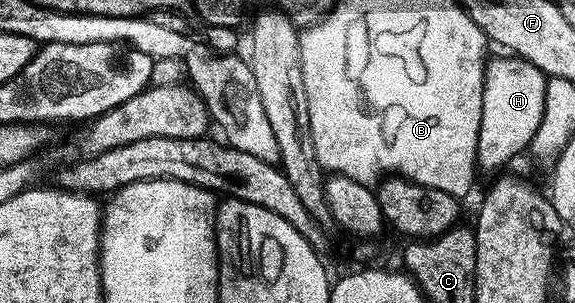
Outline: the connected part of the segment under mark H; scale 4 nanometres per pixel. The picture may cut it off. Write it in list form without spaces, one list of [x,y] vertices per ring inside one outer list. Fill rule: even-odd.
[[[499,54],[496,58],[488,59],[483,70],[483,105],[481,106],[481,130],[477,138],[477,164],[480,169],[495,172],[503,168],[518,152],[526,153],[531,147],[533,134],[537,134],[537,126],[541,126],[541,118],[545,110],[545,90],[548,77],[543,75],[537,66],[518,56]]]

